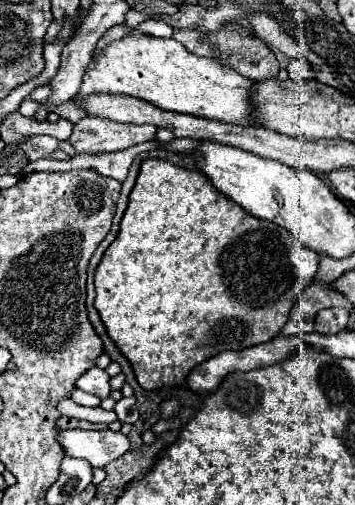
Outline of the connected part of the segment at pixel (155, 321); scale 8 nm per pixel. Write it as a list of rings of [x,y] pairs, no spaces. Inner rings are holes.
[[[147,159],[141,163],[137,183],[129,195],[129,207],[121,219],[119,235],[109,245],[109,249],[105,251],[101,263],[95,271],[95,275],[97,275],[95,309],[107,329],[107,335],[113,339],[117,349],[127,357],[127,361],[131,363],[133,373],[137,377],[137,383],[143,389],[151,391],[151,389],[161,389],[167,385],[183,385],[189,371],[195,365],[211,359],[215,353],[247,349],[247,347],[267,343],[273,337],[277,337],[289,319],[289,313],[297,301],[297,295],[313,281],[313,277],[317,273],[317,265],[319,265],[319,255],[313,249],[307,249],[307,245],[303,245],[301,241],[295,241],[295,237],[291,237],[291,233],[287,229],[283,229],[275,223],[257,219],[251,213],[247,213],[245,209],[241,209],[241,205],[233,203],[227,195],[223,197],[223,193],[203,173],[193,171],[193,169],[175,167],[173,163],[163,161],[163,159]]]

